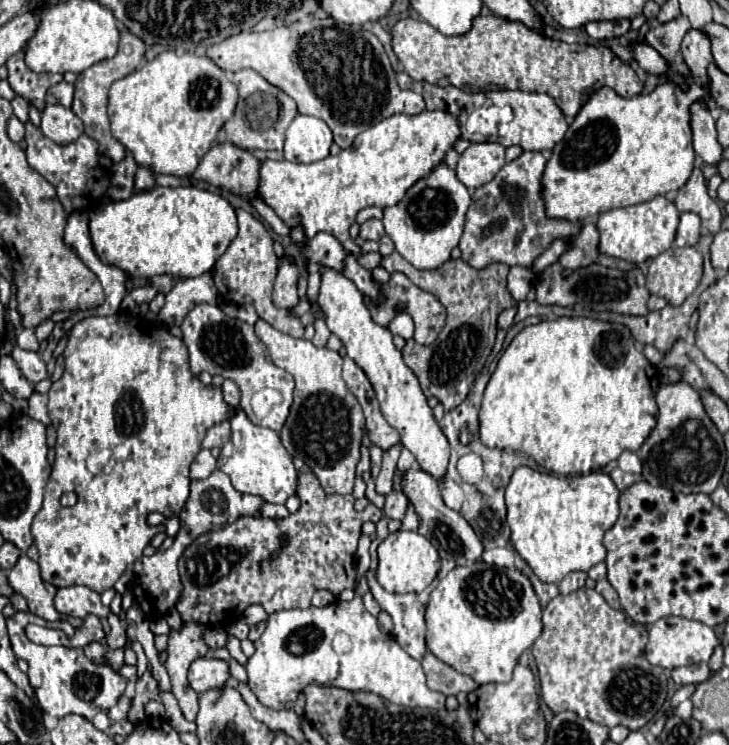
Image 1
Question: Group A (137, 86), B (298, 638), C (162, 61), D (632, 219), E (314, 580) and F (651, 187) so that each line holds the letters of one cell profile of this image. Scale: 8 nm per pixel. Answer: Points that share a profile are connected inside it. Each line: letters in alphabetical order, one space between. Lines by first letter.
A C
B
D
E
F

